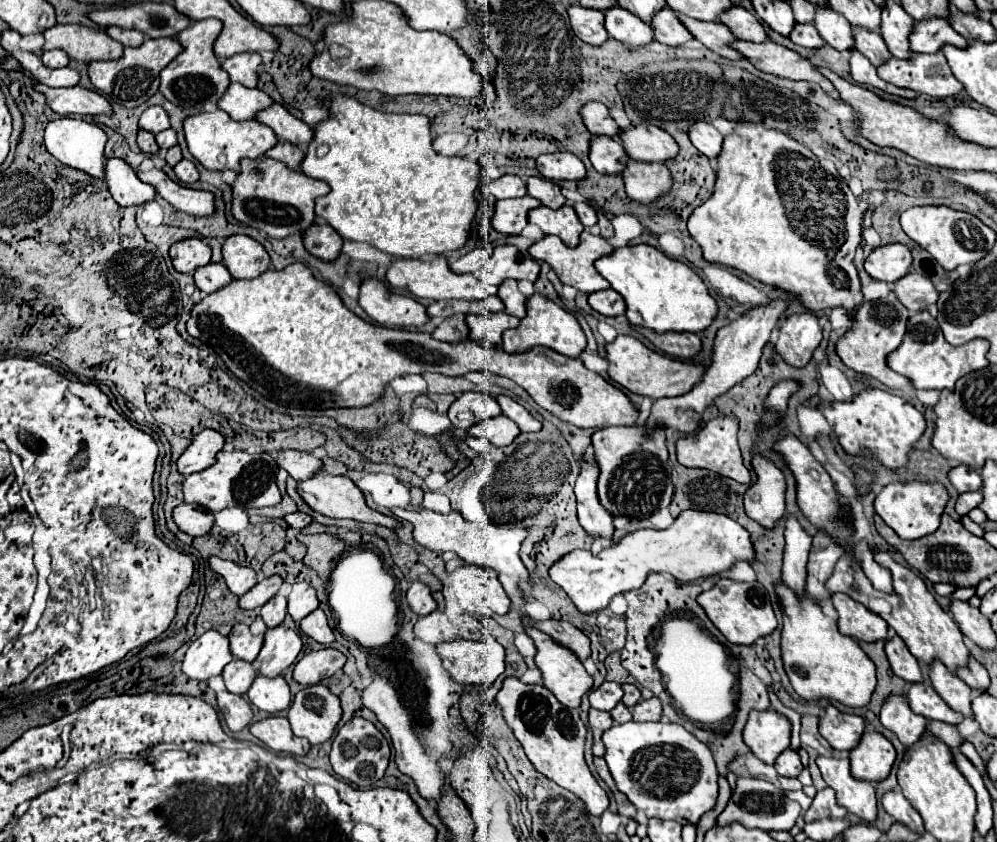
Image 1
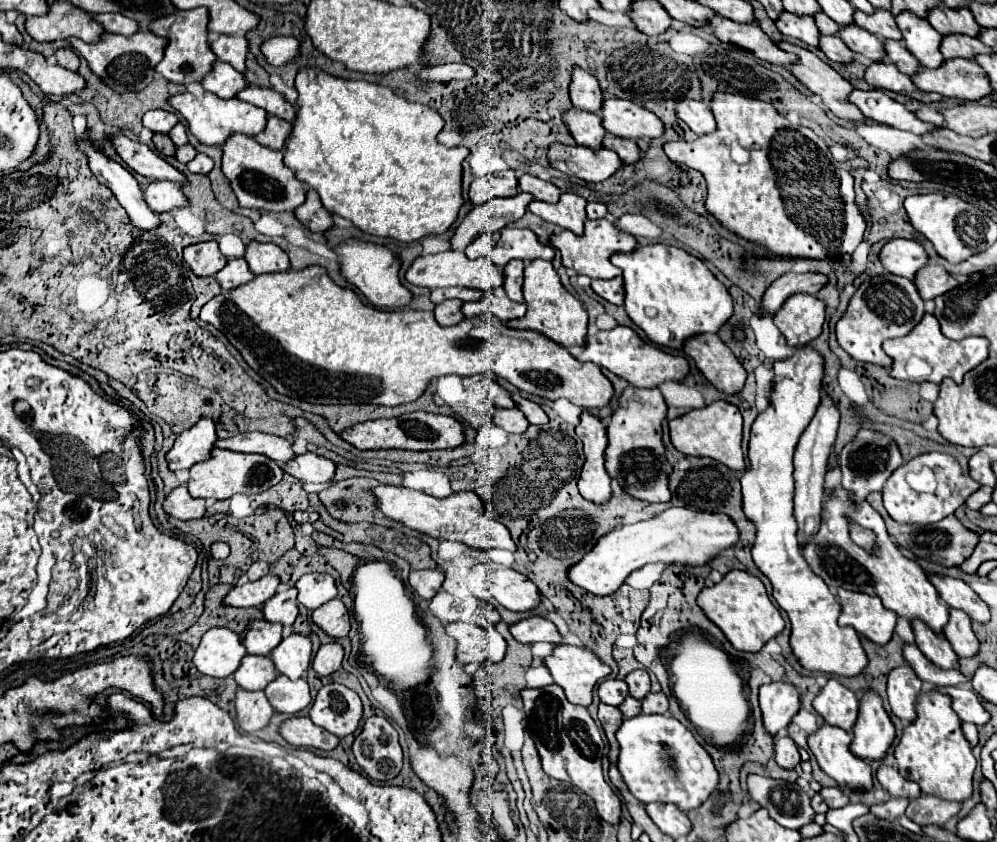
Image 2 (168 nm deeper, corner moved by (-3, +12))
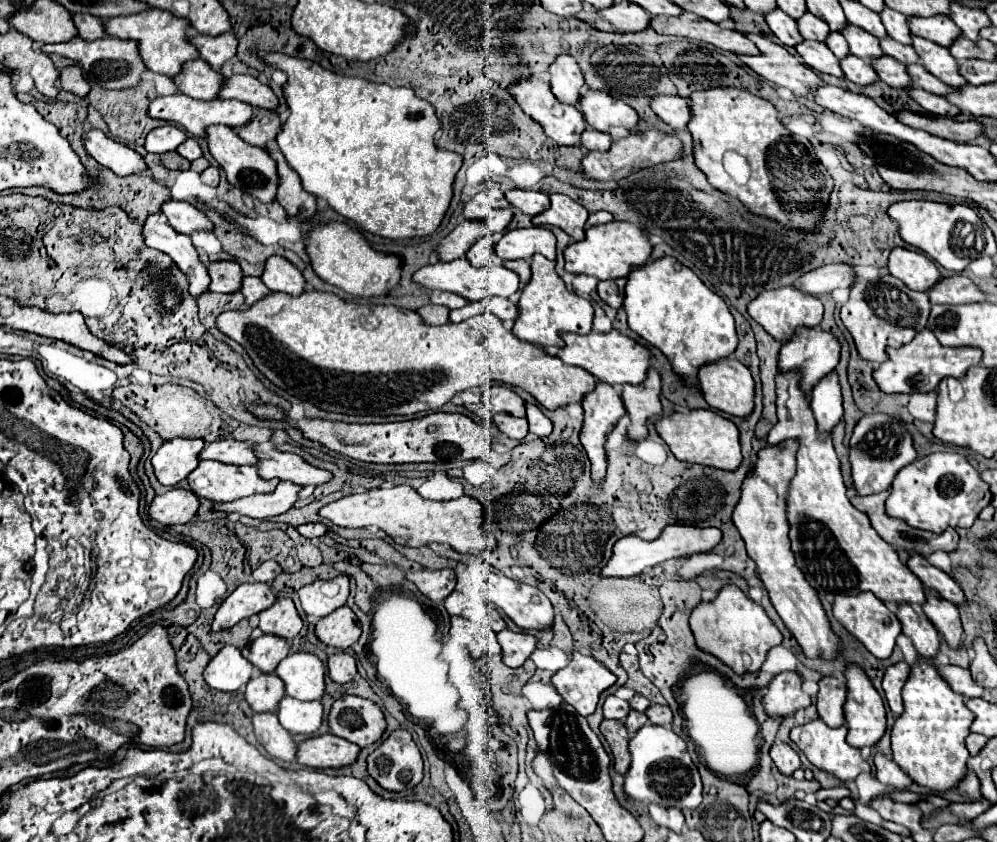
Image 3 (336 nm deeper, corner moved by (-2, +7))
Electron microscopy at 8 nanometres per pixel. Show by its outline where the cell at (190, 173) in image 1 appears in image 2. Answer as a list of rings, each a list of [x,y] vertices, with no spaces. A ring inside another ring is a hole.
[[[202,153],[196,155],[196,159],[188,163],[188,171],[190,171],[190,173],[202,173],[202,175],[208,175],[208,173],[212,171],[212,167],[214,167],[212,159],[206,157],[206,155],[202,155]]]

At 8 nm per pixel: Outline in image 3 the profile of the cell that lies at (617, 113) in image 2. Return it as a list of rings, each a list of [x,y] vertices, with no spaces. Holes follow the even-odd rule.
[[[595,90],[585,92],[581,96],[579,106],[581,106],[581,112],[585,114],[587,124],[599,132],[609,132],[609,128],[613,126],[637,130],[639,114],[625,102],[615,100],[605,92],[595,92]]]

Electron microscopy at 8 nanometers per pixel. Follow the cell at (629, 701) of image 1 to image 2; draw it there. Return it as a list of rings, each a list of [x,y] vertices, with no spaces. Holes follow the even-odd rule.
[[[634,671],[626,675],[626,683],[630,687],[630,695],[638,701],[650,693],[650,677],[646,671]]]

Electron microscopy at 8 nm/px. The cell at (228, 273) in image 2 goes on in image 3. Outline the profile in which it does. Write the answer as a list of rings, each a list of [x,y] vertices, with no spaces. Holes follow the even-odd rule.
[[[243,276],[241,294],[245,296],[243,306],[249,306],[249,304],[257,302],[261,296],[269,294],[269,288],[265,288],[265,284],[261,284],[261,278],[257,278],[257,276]]]

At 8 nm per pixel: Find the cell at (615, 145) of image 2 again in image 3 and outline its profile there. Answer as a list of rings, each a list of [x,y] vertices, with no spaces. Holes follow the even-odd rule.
[[[587,128],[587,130],[583,132],[581,140],[583,140],[583,146],[585,146],[587,150],[599,150],[599,152],[607,152],[607,150],[611,148],[611,144],[613,144],[613,138],[611,138],[609,134],[597,132],[597,130],[593,130],[593,128]]]

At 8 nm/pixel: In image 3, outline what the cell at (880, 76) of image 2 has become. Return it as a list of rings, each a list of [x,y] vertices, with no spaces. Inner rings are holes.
[[[911,86],[911,88],[905,88],[905,92],[907,92],[919,106],[923,106],[923,108],[925,108],[927,112],[931,112],[931,114],[937,114],[937,116],[957,116],[957,114],[961,112],[957,106],[949,104],[943,96],[929,94],[929,92],[921,90],[921,88]]]

